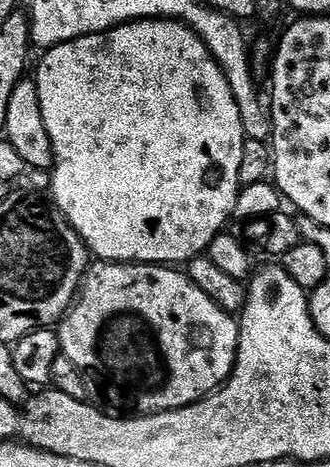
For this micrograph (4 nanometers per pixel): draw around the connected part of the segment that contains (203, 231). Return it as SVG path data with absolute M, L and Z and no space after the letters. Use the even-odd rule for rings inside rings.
M152 19L149 21L130 21L124 25L113 27L104 33L94 33L93 35L85 35L81 39L73 39L69 43L61 43L54 45L52 49L46 50L42 54L43 62L39 65L39 70L33 73L33 79L39 88L39 98L41 99L41 115L45 119L45 131L49 131L49 139L53 147L53 155L55 156L55 164L50 170L51 176L51 197L55 200L54 208L68 221L77 231L77 235L81 235L81 239L87 244L88 250L92 254L95 253L100 262L103 263L146 263L149 265L166 265L168 267L179 267L184 263L191 261L194 257L206 254L207 248L213 243L216 235L224 232L228 228L227 220L232 220L235 212L235 204L239 198L239 172L241 171L241 151L243 150L243 142L245 136L241 127L241 111L237 107L237 99L233 99L233 91L229 91L229 83L225 79L225 75L221 71L221 67L213 59L213 55L208 51L207 45L199 38L189 25L183 24L181 21L168 21L166 19Z

